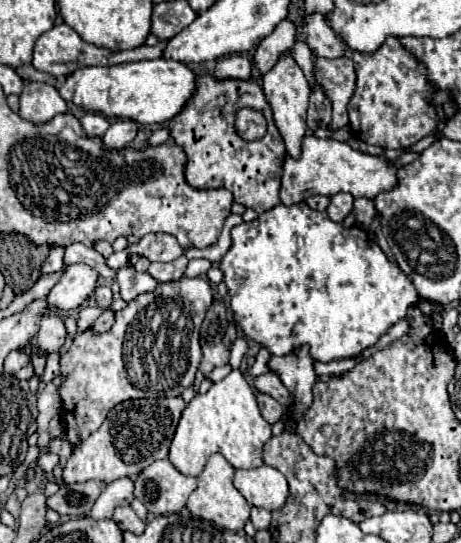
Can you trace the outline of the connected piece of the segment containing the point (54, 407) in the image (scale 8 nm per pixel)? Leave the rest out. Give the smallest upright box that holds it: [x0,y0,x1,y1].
[38,375,66,453]

